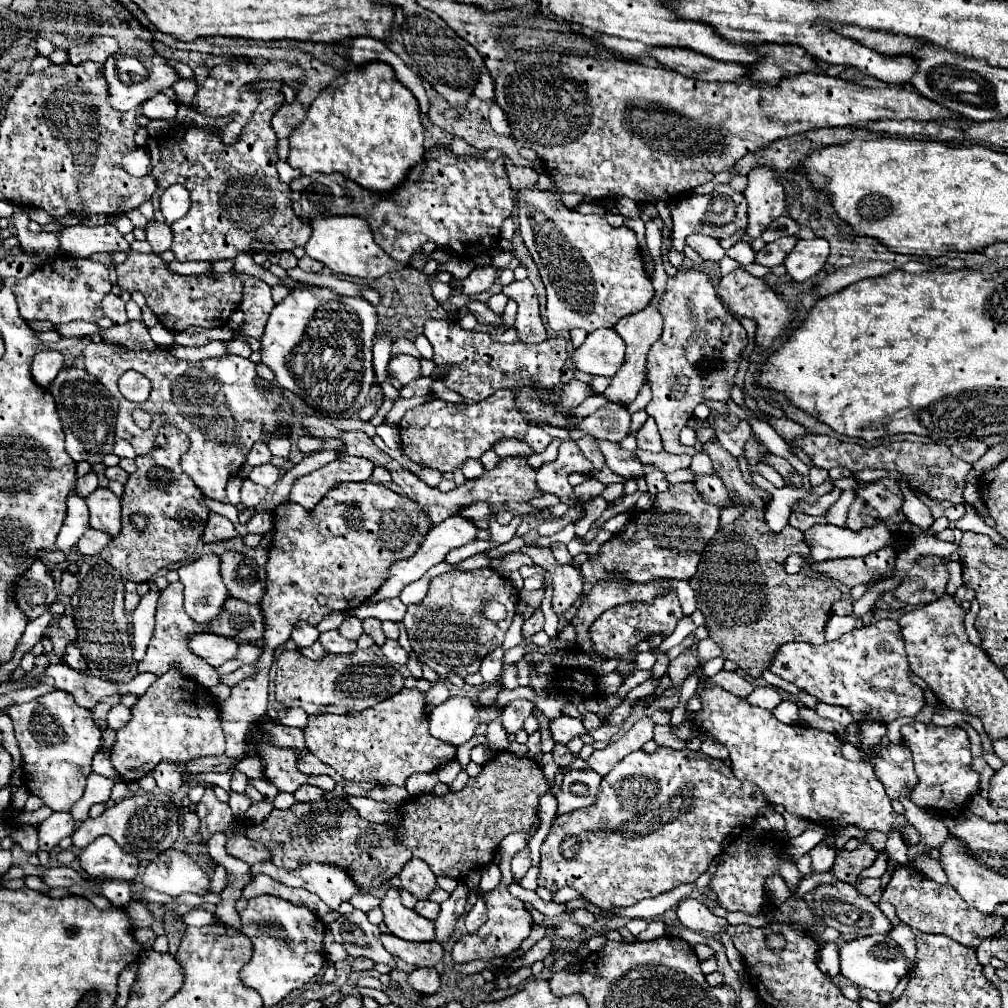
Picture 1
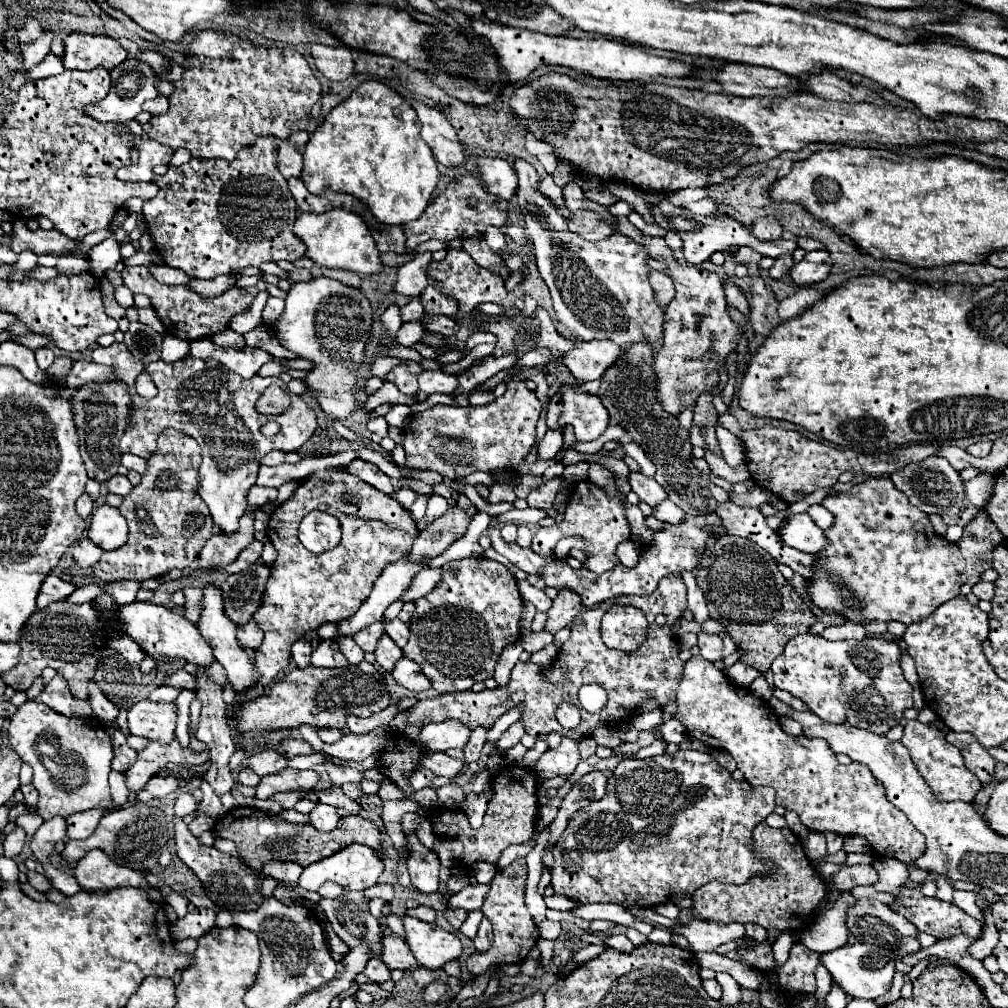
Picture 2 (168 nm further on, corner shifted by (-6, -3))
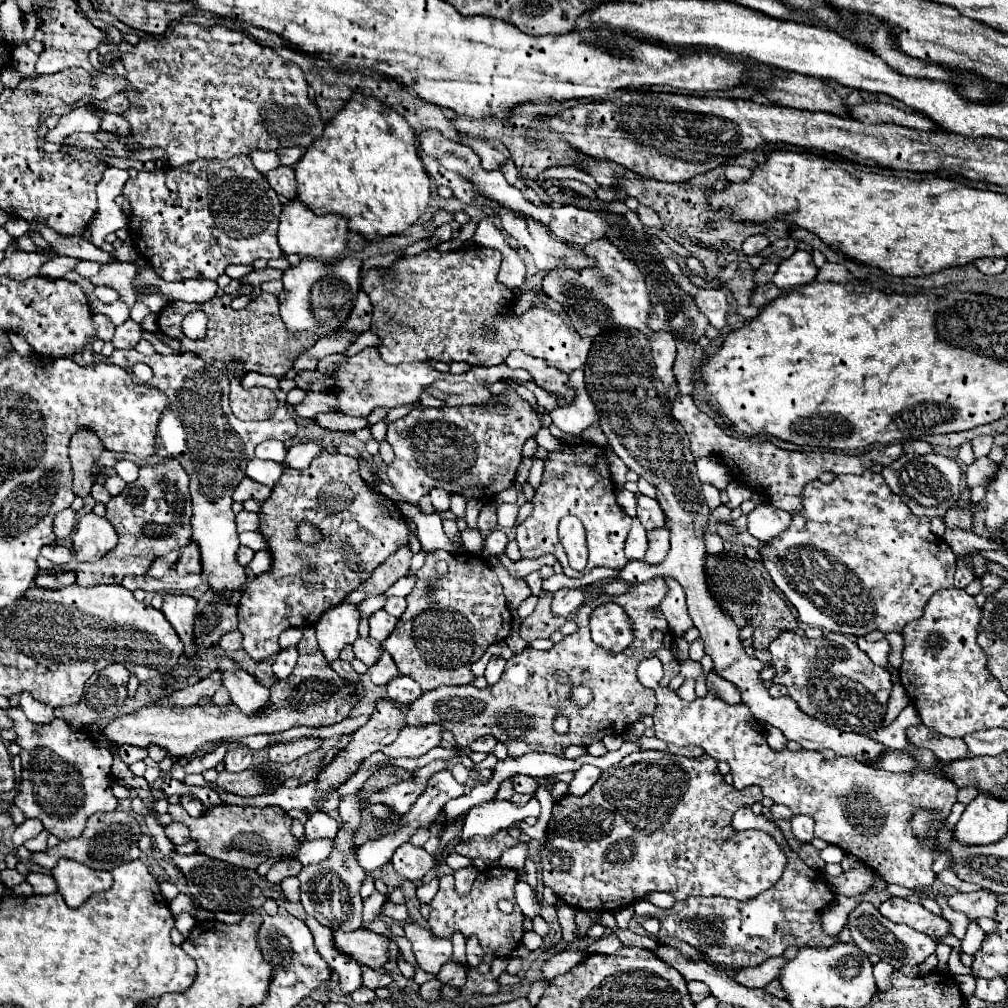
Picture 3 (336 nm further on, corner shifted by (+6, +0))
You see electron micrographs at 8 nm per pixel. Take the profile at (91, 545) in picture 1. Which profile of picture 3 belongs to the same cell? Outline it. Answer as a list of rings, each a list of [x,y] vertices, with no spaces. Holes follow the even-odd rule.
[[[50,545],[42,549],[42,555],[50,559],[54,565],[66,565],[74,557],[74,551],[66,545]]]

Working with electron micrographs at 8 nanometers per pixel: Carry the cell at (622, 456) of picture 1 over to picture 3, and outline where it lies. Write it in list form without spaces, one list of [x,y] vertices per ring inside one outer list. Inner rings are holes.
[[[636,493],[636,501],[638,501],[638,505],[636,505],[638,513],[636,515],[646,529],[654,529],[654,527],[664,525],[664,511],[656,499],[646,497],[642,493]]]

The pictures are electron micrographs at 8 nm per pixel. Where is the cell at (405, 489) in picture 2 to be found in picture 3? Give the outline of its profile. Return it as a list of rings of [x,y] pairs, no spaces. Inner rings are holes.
[[[512,385],[506,387],[502,399],[506,399],[506,405],[444,405],[440,409],[416,405],[408,415],[392,421],[386,439],[396,457],[386,467],[386,475],[394,491],[410,503],[416,503],[432,487],[460,493],[466,499],[486,497],[486,501],[492,501],[490,497],[512,487],[522,461],[522,447],[528,437],[538,433],[540,417]]]

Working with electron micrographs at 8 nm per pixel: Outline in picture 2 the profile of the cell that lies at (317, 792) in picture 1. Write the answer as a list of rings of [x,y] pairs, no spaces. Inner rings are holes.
[[[316,804],[316,808],[310,812],[310,822],[316,830],[322,830],[322,832],[330,832],[338,826],[338,810],[332,808],[332,806],[326,806],[326,804]]]

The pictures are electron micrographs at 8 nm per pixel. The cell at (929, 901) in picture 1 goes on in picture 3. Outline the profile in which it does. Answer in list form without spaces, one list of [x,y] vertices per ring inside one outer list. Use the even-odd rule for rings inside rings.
[[[892,897],[892,899],[884,901],[878,909],[886,919],[890,919],[894,923],[906,923],[912,929],[916,929],[920,933],[926,933],[934,939],[950,933],[950,921],[946,921],[944,917],[934,915],[932,911],[924,909],[918,901]]]

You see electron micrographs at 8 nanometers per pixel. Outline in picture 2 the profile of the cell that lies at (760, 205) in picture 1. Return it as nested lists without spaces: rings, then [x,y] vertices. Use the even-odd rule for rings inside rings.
[[[762,218],[762,220],[758,220],[758,222],[754,224],[754,228],[752,228],[752,234],[754,234],[758,240],[764,240],[764,242],[782,238],[782,232],[784,232],[784,230],[780,228],[780,224],[778,224],[774,218]]]

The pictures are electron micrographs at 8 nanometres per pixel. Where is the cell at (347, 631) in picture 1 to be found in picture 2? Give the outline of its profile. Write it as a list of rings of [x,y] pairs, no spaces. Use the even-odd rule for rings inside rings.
[[[374,622],[370,626],[366,626],[364,630],[360,630],[354,640],[356,644],[364,650],[364,652],[374,652],[376,650],[376,644],[378,644],[378,638],[382,636],[384,632],[384,624],[382,622]]]

